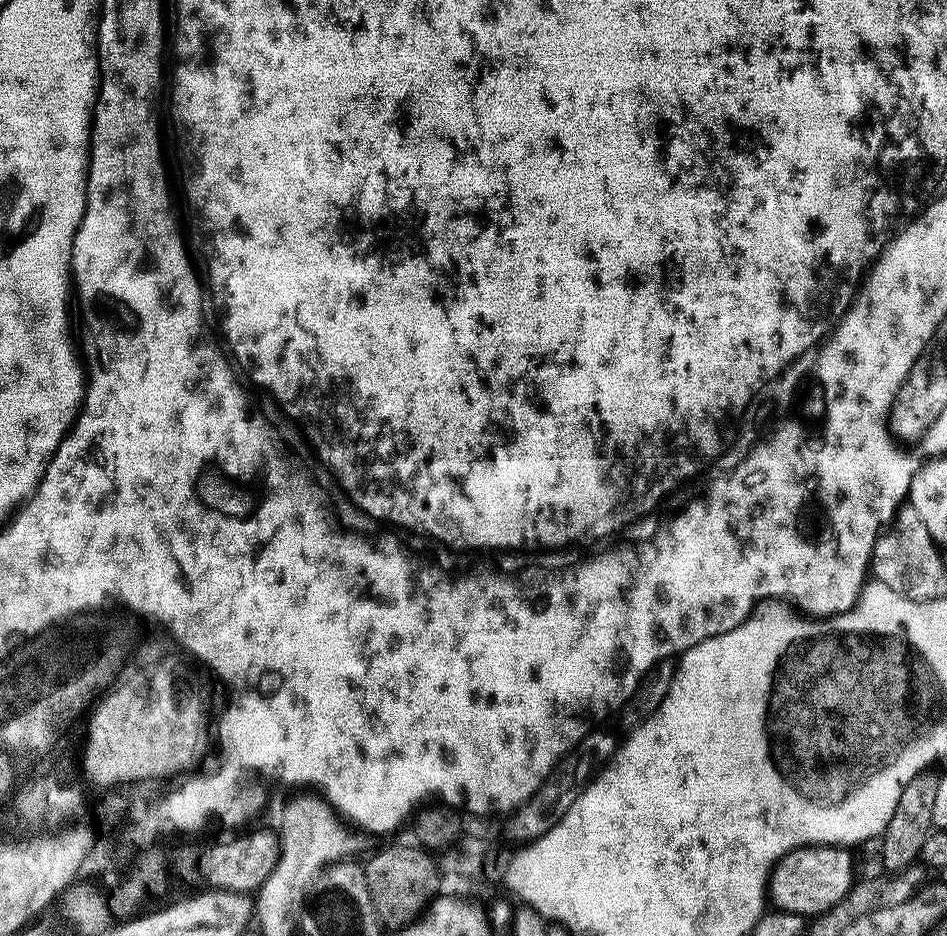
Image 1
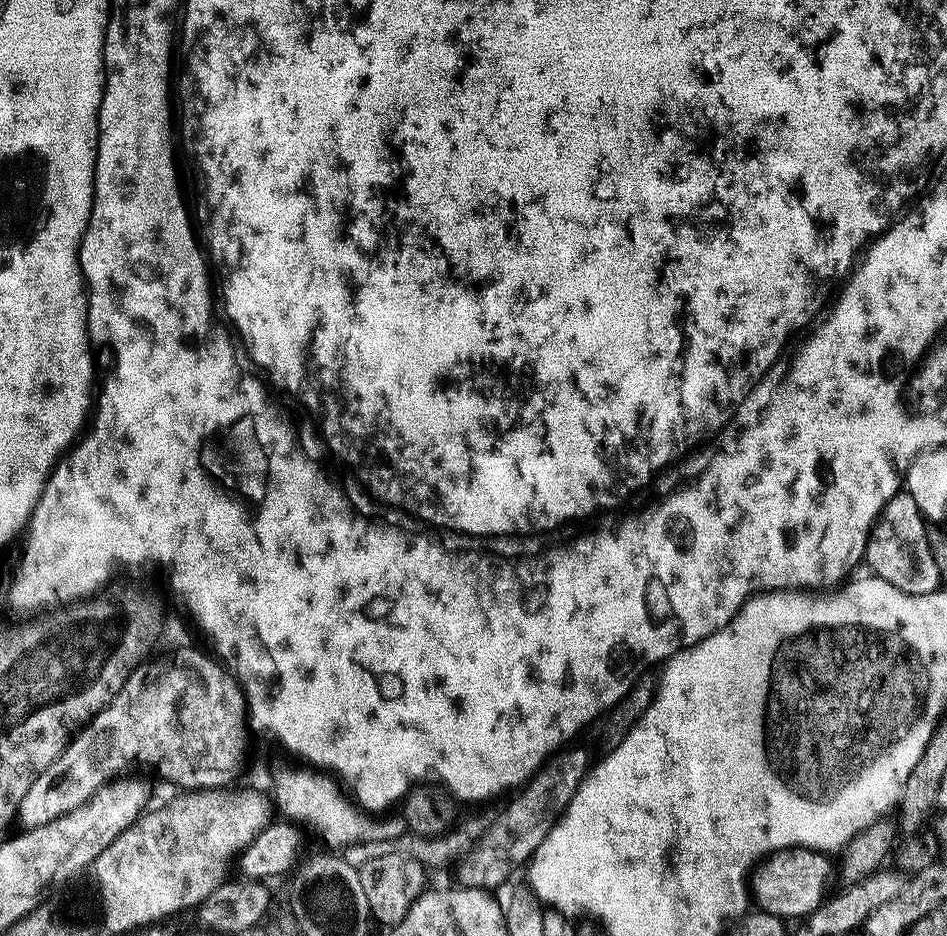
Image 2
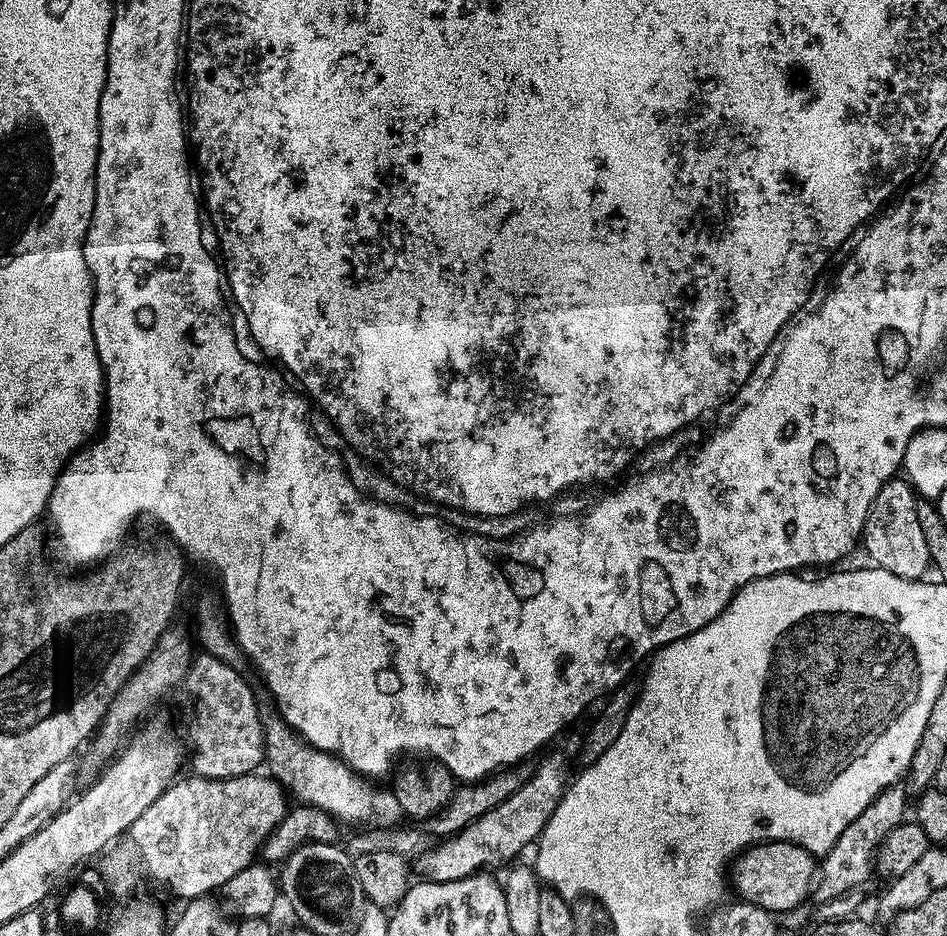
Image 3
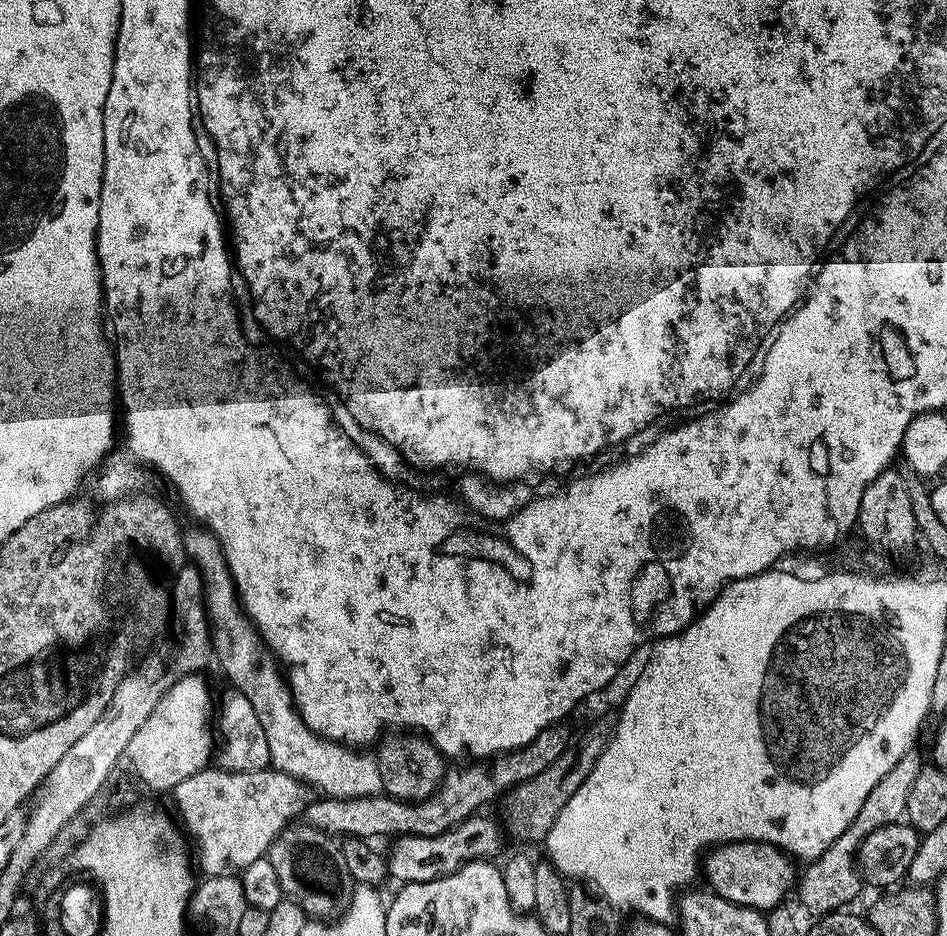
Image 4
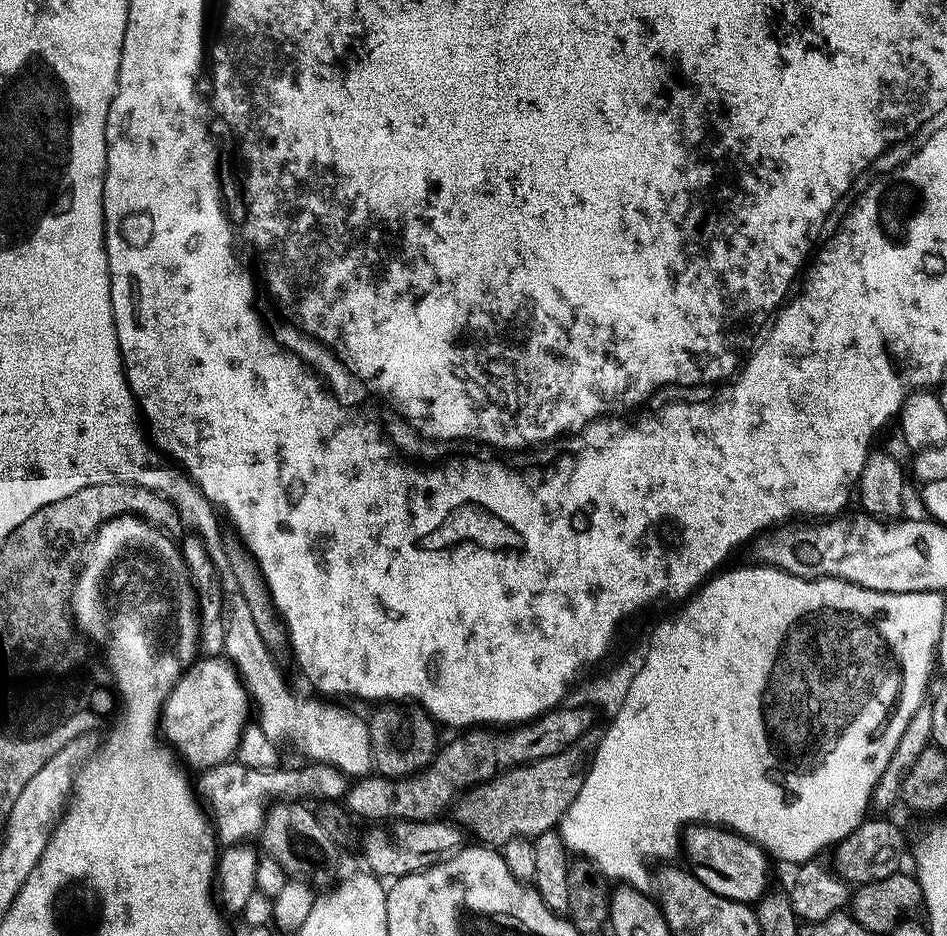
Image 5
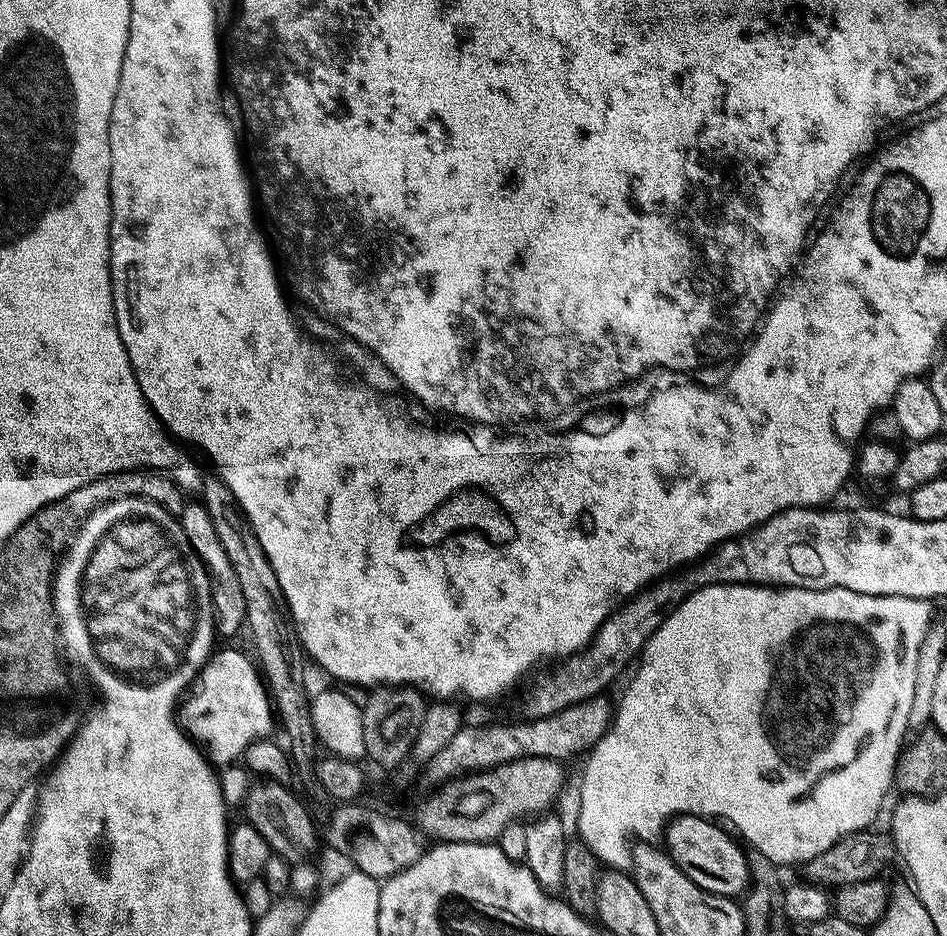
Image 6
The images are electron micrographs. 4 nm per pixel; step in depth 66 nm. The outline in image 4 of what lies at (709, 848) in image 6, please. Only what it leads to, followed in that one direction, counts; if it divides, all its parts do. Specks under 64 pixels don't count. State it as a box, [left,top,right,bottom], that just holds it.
[702,840,798,913]

